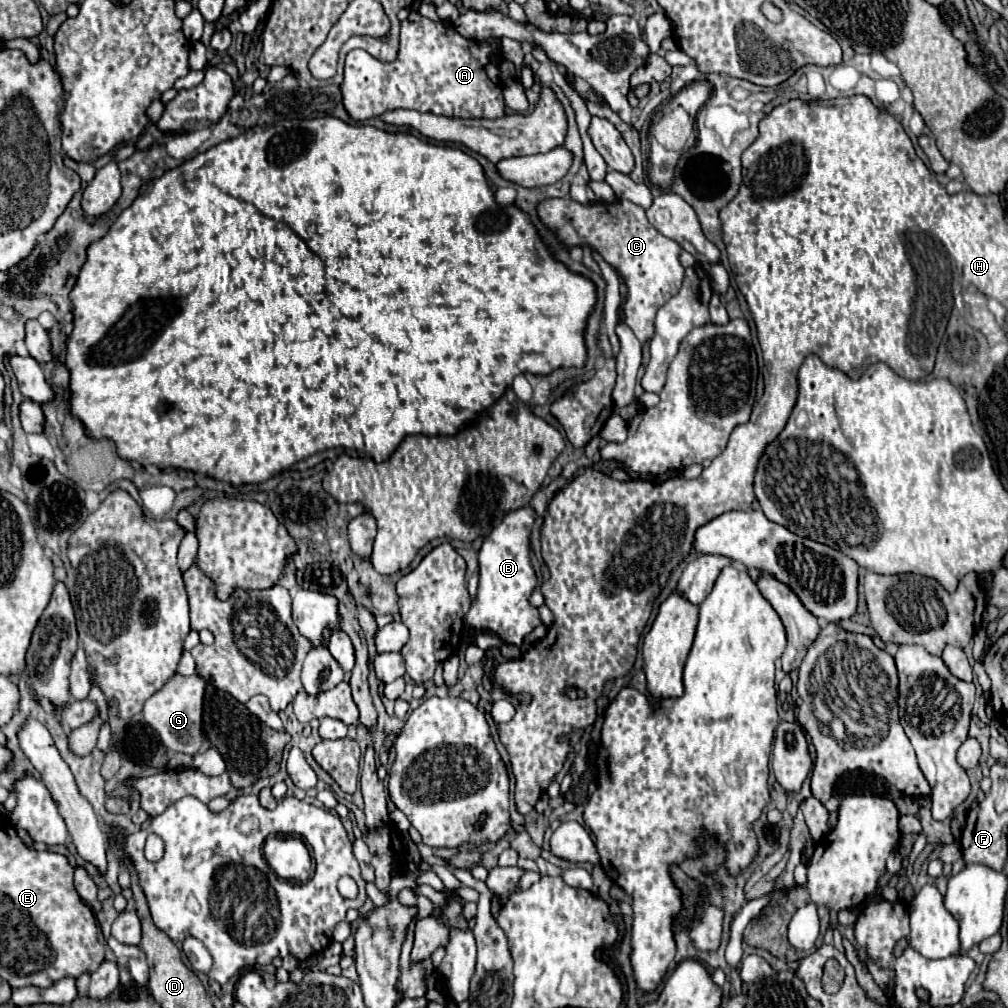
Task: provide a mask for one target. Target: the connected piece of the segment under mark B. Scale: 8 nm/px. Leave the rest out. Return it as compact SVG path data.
M531 505L511 511L483 539L483 545L477 553L477 561L479 561L477 601L471 605L465 617L469 627L487 629L495 633L503 643L511 643L517 647L521 647L523 639L531 635L535 627L541 625L539 611L529 601L529 597L537 589L537 575L529 557L535 517L537 515Z

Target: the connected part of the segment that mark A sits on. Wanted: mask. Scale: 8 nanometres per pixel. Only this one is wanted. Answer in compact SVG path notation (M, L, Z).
M411 11L409 17L405 21L401 21L401 47L399 47L399 55L393 63L381 63L377 59L373 59L367 51L363 49L353 49L349 55L347 55L347 61L345 61L345 79L341 83L341 93L343 93L343 107L345 111L351 115L351 119L355 121L363 121L363 119L371 119L371 117L379 117L381 113L389 111L389 109L415 109L419 113L435 113L435 115L445 115L445 117L483 117L483 119L497 119L497 117L503 117L505 115L505 101L503 101L503 93L501 93L501 79L499 79L499 69L497 69L497 39L495 41L471 41L471 39L465 39L461 37L453 25L443 25L443 23L433 23L431 19L425 19L421 17L419 13Z

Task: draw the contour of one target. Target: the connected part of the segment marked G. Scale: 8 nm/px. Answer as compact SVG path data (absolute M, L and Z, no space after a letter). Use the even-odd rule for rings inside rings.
M173 675L157 693L153 693L145 705L143 705L143 719L147 725L151 725L163 745L173 751L173 753L187 753L195 755L203 743L205 743L205 733L203 733L203 695L205 695L205 681L197 675L191 677L181 677Z

